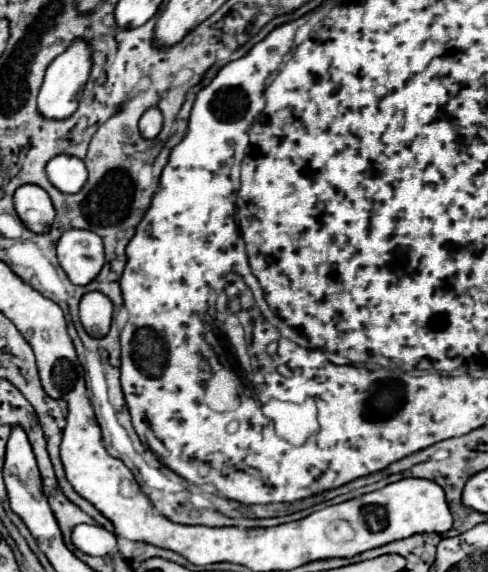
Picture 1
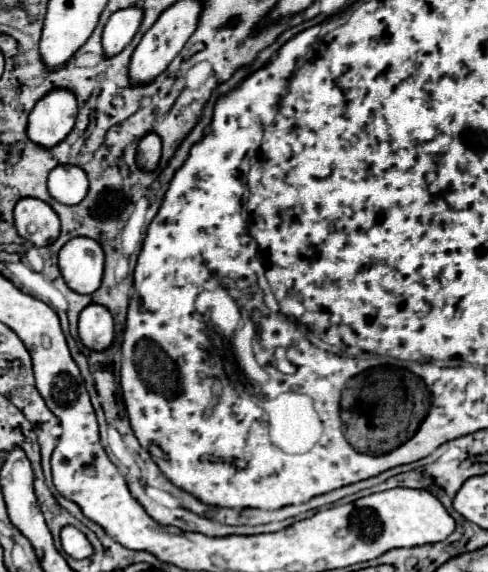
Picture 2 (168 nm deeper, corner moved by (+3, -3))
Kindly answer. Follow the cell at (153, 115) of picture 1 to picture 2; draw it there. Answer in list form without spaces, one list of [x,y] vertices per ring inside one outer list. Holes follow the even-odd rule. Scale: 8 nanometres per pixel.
[[[154,133],[146,135],[138,145],[138,155],[136,155],[138,167],[144,169],[144,171],[154,171],[158,167],[158,163],[160,163],[160,155],[162,155],[160,137],[154,135]]]

